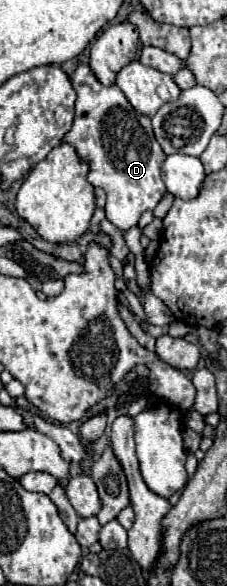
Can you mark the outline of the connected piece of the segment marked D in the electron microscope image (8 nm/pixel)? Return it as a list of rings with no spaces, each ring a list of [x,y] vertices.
[[[89,64],[77,66],[71,84],[77,92],[75,120],[63,140],[73,144],[79,156],[89,162],[89,182],[107,192],[107,220],[121,232],[127,232],[137,224],[143,212],[153,210],[165,196],[167,190],[161,178],[161,166],[167,156],[153,136],[149,116],[135,112],[115,84],[103,86]]]

